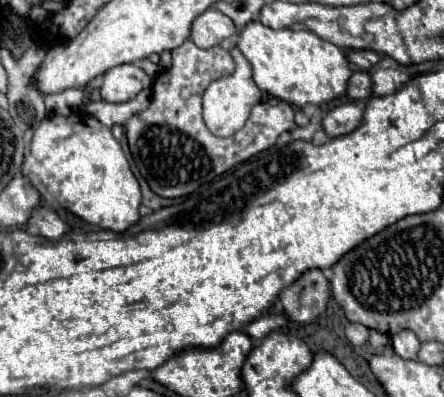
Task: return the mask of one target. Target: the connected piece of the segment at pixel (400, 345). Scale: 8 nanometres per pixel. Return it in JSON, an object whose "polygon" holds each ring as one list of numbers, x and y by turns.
{"polygon":[[401,331,391,337,393,351,403,359,417,359,417,351,421,347,417,335,413,331]]}

